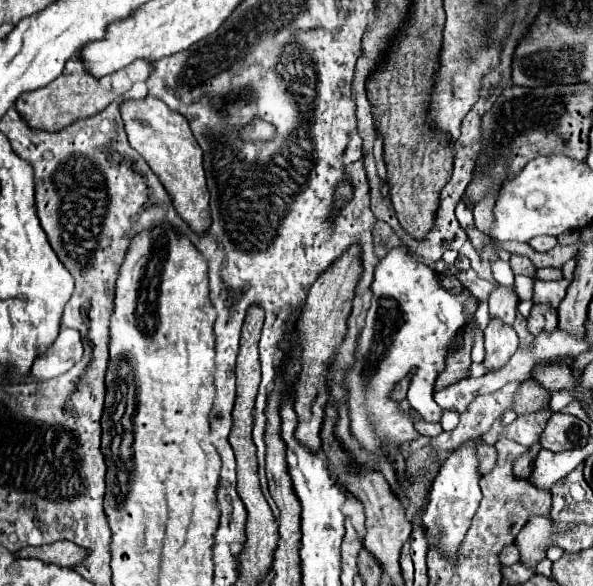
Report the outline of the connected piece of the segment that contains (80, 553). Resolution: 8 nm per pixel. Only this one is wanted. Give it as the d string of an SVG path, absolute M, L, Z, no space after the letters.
M54 541L54 543L42 545L42 547L24 547L24 549L16 551L16 557L34 557L44 563L74 569L88 557L88 549L84 549L72 541Z

